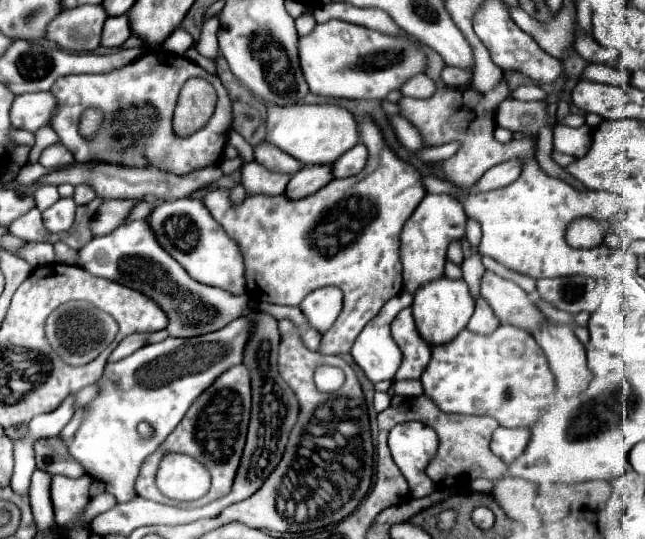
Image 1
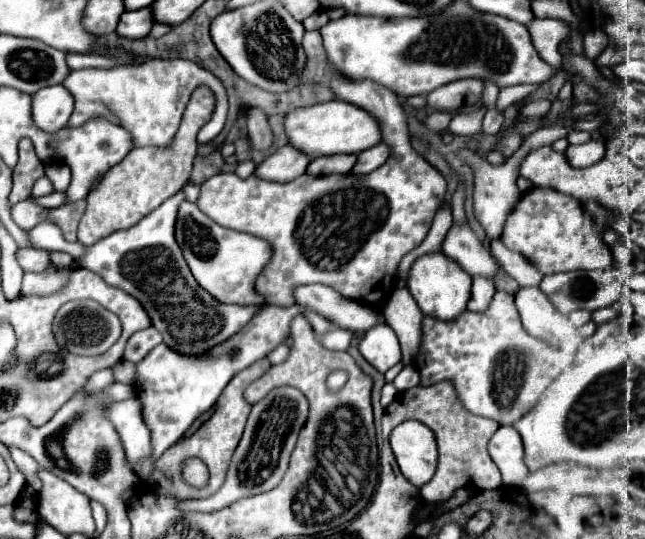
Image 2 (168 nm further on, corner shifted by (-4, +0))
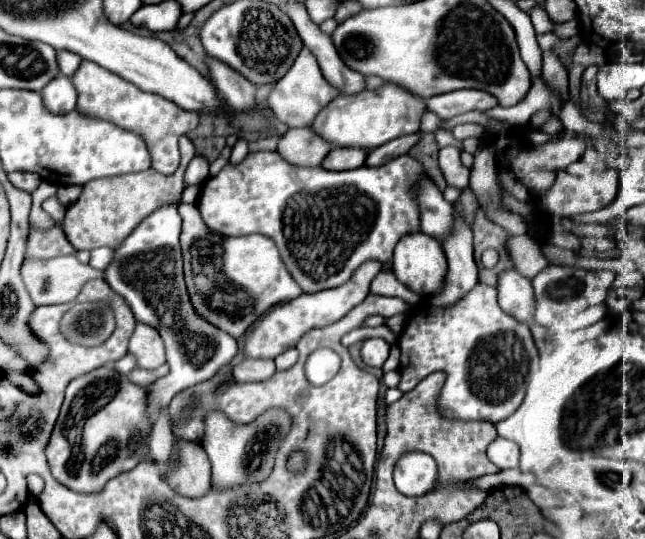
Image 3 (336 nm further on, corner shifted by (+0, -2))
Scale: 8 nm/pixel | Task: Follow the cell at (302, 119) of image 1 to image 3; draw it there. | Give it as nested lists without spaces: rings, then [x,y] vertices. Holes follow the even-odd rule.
[[[385,83],[383,87],[357,95],[339,95],[327,107],[323,107],[315,121],[313,131],[333,147],[359,147],[359,149],[375,149],[395,137],[411,135],[419,131],[419,119],[425,111],[423,99]]]

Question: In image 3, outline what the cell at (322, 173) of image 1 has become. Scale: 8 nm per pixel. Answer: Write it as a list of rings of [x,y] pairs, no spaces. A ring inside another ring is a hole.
[[[337,147],[331,149],[327,153],[327,157],[323,159],[321,167],[329,169],[329,171],[349,171],[349,169],[357,169],[365,163],[365,155],[367,151],[361,149],[351,149],[351,147]]]

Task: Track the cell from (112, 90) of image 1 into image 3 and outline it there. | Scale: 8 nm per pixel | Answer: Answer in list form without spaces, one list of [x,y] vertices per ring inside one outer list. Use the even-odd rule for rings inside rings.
[[[83,61],[79,71],[71,77],[71,81],[79,95],[77,111],[81,115],[109,121],[109,123],[115,123],[117,127],[123,127],[127,131],[141,135],[141,139],[145,139],[145,143],[149,147],[151,161],[153,161],[151,167],[155,171],[159,171],[163,175],[170,175],[177,170],[181,158],[178,147],[179,137],[197,129],[199,113],[185,111],[161,95],[145,93],[139,87],[135,87],[133,83],[125,81],[123,77],[119,77],[91,61]]]

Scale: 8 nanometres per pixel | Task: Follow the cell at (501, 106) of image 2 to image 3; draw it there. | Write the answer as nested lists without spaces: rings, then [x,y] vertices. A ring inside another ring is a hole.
[[[535,7],[535,9],[529,13],[529,17],[531,17],[531,23],[533,23],[533,27],[535,27],[535,33],[537,33],[537,35],[549,33],[549,31],[553,29],[553,23],[549,21],[547,13],[545,13],[541,7]]]

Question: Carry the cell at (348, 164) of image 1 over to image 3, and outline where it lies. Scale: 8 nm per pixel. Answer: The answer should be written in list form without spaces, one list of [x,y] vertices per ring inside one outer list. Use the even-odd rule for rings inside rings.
[[[413,133],[413,135],[405,135],[405,137],[399,137],[399,139],[393,139],[393,141],[385,143],[385,145],[379,145],[377,149],[371,149],[371,151],[369,151],[365,165],[367,165],[367,167],[385,165],[387,161],[391,161],[391,159],[395,159],[395,157],[405,155],[417,141],[419,141],[419,135]]]

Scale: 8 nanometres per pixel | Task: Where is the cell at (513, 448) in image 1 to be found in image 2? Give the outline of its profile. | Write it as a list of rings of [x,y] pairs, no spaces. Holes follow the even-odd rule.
[[[499,427],[489,441],[489,455],[497,463],[503,485],[521,485],[529,475],[529,469],[523,461],[523,441],[513,427]]]

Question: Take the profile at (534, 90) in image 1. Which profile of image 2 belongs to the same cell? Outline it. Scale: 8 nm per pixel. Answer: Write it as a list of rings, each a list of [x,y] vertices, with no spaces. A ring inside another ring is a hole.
[[[533,101],[521,107],[521,113],[525,117],[545,117],[551,111],[551,103],[549,101]]]

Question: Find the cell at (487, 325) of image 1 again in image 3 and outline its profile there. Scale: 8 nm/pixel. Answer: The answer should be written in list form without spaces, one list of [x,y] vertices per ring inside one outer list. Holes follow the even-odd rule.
[[[455,203],[457,211],[457,229],[453,235],[445,241],[445,255],[449,263],[449,275],[447,275],[447,287],[429,299],[433,307],[451,307],[457,301],[461,301],[477,283],[479,283],[479,267],[473,259],[473,235],[469,225],[463,219],[461,209]]]

